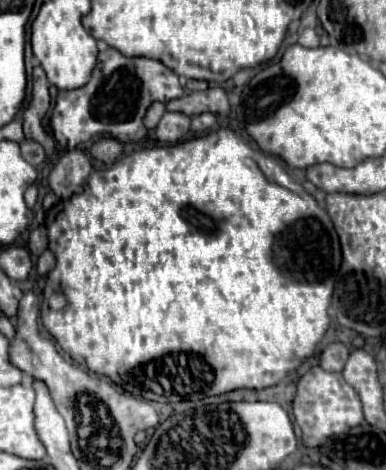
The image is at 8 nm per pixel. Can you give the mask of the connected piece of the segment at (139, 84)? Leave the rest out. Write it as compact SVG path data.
M115 48L99 52L97 66L89 82L77 90L59 92L51 114L51 130L55 140L65 148L75 148L97 134L111 134L121 142L137 142L147 134L143 116L153 100L169 102L181 98L183 88L175 72L151 58L127 58Z

